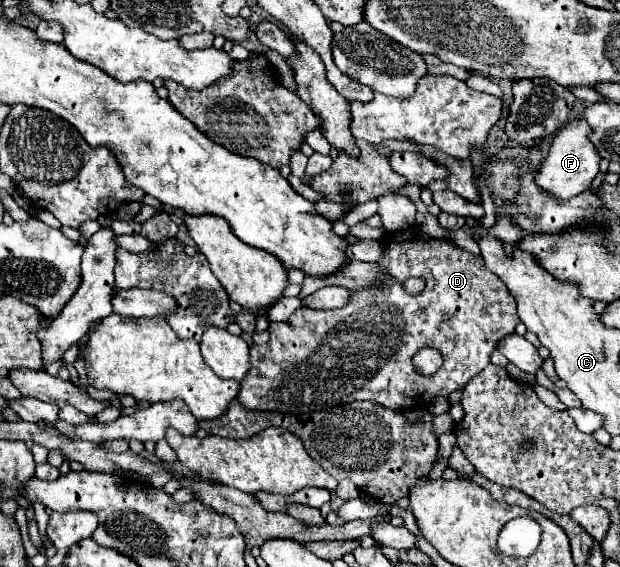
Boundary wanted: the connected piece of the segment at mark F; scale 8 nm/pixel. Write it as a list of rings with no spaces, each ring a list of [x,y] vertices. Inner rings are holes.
[[[574,118],[568,122],[568,126],[564,126],[562,130],[558,130],[558,134],[554,136],[552,144],[550,144],[550,152],[546,156],[546,160],[542,162],[542,166],[536,172],[536,186],[542,188],[544,192],[552,194],[558,200],[570,200],[576,194],[582,194],[590,188],[592,180],[596,178],[598,164],[600,164],[600,156],[594,150],[594,144],[590,144],[588,140],[590,134],[590,126],[586,126],[586,122]]]

